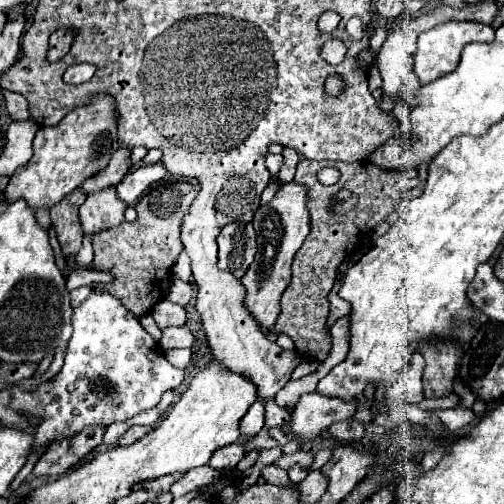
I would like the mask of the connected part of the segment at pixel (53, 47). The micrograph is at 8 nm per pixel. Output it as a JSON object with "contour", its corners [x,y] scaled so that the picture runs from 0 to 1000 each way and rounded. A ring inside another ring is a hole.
{"contour":[[[117,56],[111,60],[97,77],[97,103],[93,103],[93,115],[101,123],[113,123],[121,119],[137,99],[141,99],[141,87],[149,79],[153,63],[145,56]]]}

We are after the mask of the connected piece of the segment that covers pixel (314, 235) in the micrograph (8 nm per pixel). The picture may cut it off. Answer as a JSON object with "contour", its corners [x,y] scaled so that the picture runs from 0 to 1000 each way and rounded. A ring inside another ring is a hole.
{"contour":[[[597,317],[589,329],[585,361],[613,369],[613,389],[621,389],[621,405],[613,405],[617,460],[585,508],[581,556],[558,591],[558,623],[550,631],[546,659],[565,659],[585,679],[589,698],[601,710],[621,710],[629,718],[641,718],[657,694],[657,659],[649,651],[649,627],[653,627],[649,583],[661,571],[673,524],[685,516],[685,496],[708,492],[712,476],[728,460],[736,460],[748,444],[756,444],[772,429],[772,421],[784,417],[784,405],[796,397],[796,385],[831,365],[831,353],[819,333],[776,341],[732,321],[692,325],[692,321],[661,321],[661,317],[657,321]],[[645,329],[669,333],[677,341],[669,365],[645,369],[629,357],[629,341]],[[677,373],[704,381],[712,393],[708,409],[696,413],[688,425],[665,425],[657,413],[665,401],[665,377],[677,377]]]}

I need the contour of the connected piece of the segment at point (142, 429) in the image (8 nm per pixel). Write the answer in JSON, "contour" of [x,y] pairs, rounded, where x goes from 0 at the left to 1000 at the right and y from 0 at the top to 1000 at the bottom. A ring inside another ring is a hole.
{"contour":[[[260,845],[260,849],[232,873],[232,885],[256,885],[256,881],[264,881],[268,873],[276,873],[280,865],[288,865],[292,857],[300,857],[300,845]]]}

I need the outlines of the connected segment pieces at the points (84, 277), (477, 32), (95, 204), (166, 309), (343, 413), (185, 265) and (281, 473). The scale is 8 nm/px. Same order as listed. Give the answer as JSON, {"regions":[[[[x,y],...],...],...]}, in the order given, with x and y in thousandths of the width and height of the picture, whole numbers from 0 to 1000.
{"regions":[[[[153,534],[145,536],[131,554],[135,577],[187,562],[214,562],[224,556],[222,546],[187,536]]],[[[883,44],[863,52],[859,60],[847,60],[839,67],[831,67],[831,83],[827,83],[827,103],[823,103],[823,147],[831,151],[835,167],[851,167],[891,143],[899,143],[911,127],[915,115],[915,99],[923,87],[935,83],[974,83],[978,79],[982,60],[966,48],[950,48],[950,44]]],[[[216,369],[216,373],[204,373],[200,381],[177,385],[169,405],[157,413],[165,460],[192,464],[200,456],[240,444],[252,409],[256,405],[232,389],[228,369]]],[[[319,595],[312,611],[304,611],[304,631],[315,651],[331,647],[363,647],[367,643],[367,611],[355,603],[343,603],[335,595]]],[[[633,778],[601,782],[589,798],[585,817],[577,821],[573,853],[593,865],[601,877],[613,877],[637,865],[637,853],[653,849],[669,833],[700,829],[708,817],[708,794],[685,798],[677,790],[641,786]]],[[[363,496],[359,504],[355,504],[351,520],[343,524],[343,544],[347,544],[347,548],[355,548],[359,556],[367,556],[367,560],[379,560],[379,532],[375,532],[375,508],[371,508],[371,500],[367,500],[367,496]]],[[[534,921],[522,929],[522,948],[534,956],[534,960],[546,960],[546,964],[562,964],[562,968],[573,968],[577,964],[577,952],[569,944],[565,933]]]]}

